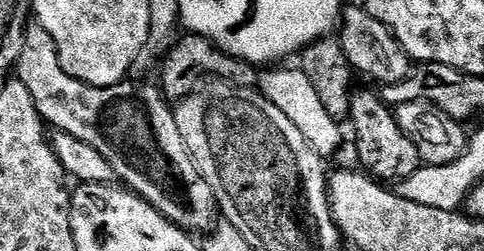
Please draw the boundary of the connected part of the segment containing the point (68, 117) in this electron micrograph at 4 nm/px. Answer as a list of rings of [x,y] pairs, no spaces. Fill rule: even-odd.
[[[37,22],[27,23],[16,79],[28,86],[36,110],[51,129],[72,134],[72,138],[80,138],[80,142],[100,150],[115,177],[134,195],[147,200],[164,219],[191,234],[209,233],[219,223],[212,186],[204,182],[188,154],[188,146],[184,146],[184,138],[180,138],[174,108],[155,85],[153,88],[150,84],[123,82],[97,88],[72,78],[60,66],[52,34]]]

